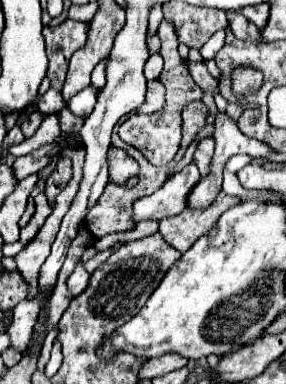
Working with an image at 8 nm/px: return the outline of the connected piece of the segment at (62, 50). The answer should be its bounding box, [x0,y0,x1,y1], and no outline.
[42,19,88,91]

